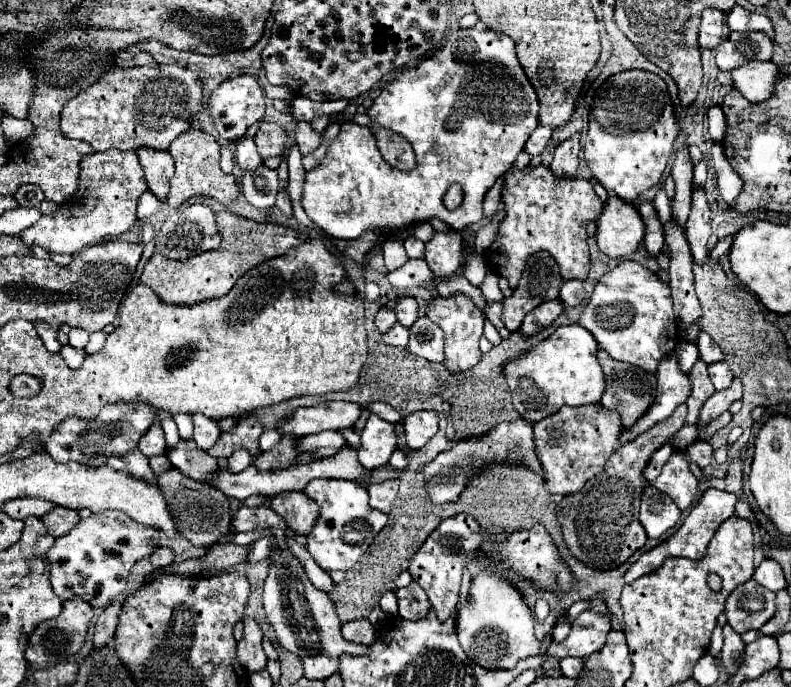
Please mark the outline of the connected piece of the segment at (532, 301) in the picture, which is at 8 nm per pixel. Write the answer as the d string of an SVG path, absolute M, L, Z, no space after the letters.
M537 251L527 259L523 277L511 297L503 299L503 323L509 331L517 331L523 317L539 303L557 299L563 277L557 261L547 251Z

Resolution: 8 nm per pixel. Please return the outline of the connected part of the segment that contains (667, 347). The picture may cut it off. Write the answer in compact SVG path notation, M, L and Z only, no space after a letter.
M633 261L619 263L597 281L579 325L583 325L613 359L637 365L647 373L657 371L659 361L675 351L679 339L669 285Z

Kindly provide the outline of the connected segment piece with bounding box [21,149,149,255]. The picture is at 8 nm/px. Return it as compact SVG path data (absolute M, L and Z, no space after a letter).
M107 149L87 159L81 159L81 177L77 191L57 207L55 213L43 215L35 225L21 231L21 239L27 247L39 245L49 253L75 255L83 247L117 239L137 223L139 197L149 191L143 167L135 151Z

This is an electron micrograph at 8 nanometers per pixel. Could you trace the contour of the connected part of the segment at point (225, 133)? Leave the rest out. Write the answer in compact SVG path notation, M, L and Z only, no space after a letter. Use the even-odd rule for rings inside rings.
M237 75L223 81L209 97L209 113L213 127L223 139L239 139L247 127L259 123L265 115L265 95L253 75Z

